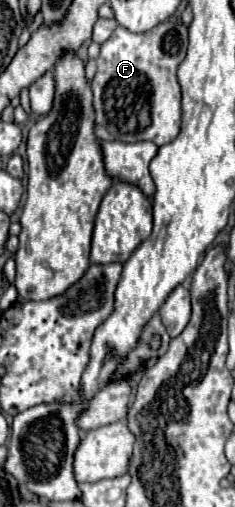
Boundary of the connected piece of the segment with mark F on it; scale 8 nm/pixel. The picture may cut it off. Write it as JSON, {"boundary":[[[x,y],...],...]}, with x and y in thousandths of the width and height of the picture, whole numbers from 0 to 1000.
{"boundary":[[[698,41],[621,65],[562,65],[536,53],[494,53],[417,108],[417,140],[391,160],[409,243],[451,250],[502,278],[587,282],[655,278],[672,290],[732,282],[766,262],[766,168],[749,156],[749,132],[791,112],[800,53],[774,41]]]}

